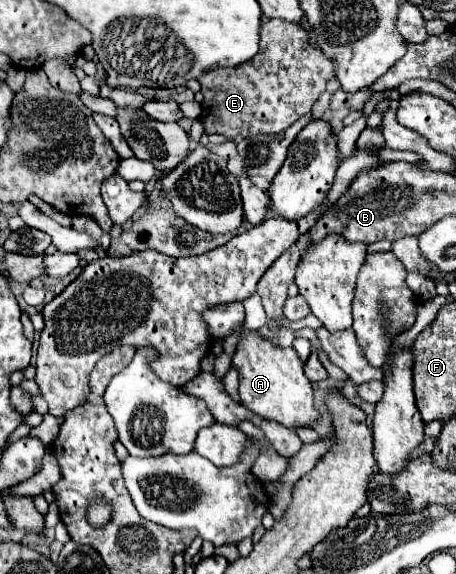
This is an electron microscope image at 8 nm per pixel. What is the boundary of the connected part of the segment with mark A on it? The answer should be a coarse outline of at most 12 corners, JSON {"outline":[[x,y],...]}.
{"outline":[[257,332],[233,356],[241,402],[291,430],[321,418],[303,360]]}

